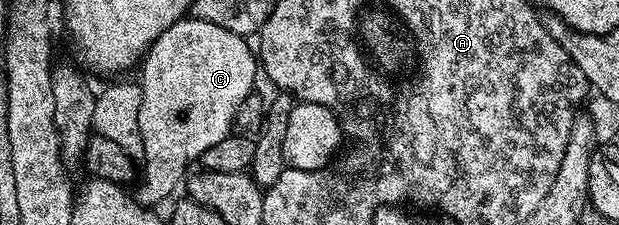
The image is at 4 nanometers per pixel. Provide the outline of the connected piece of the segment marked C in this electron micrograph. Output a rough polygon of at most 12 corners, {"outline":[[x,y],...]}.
{"outline":[[187,16],[145,55],[145,208],[232,133],[259,76],[242,35]]}

